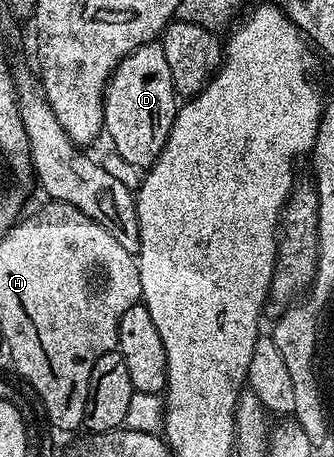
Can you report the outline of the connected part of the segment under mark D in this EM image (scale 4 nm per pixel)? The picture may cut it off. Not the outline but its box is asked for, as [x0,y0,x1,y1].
[104,42,179,169]

